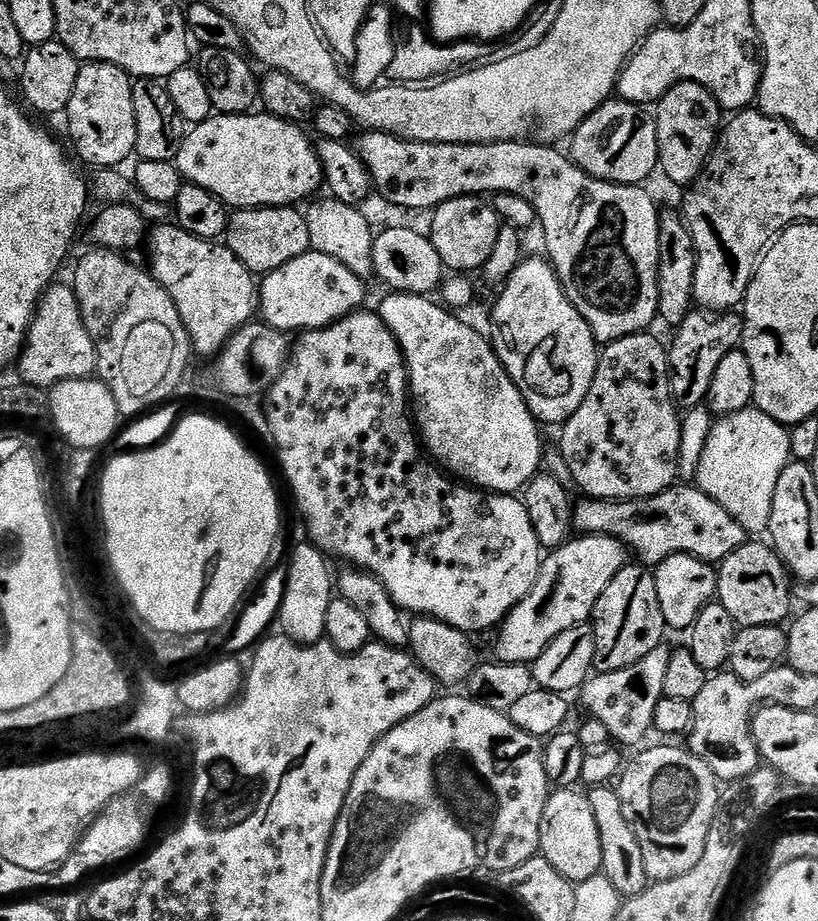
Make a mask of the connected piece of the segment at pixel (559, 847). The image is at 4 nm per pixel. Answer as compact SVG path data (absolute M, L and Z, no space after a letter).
M579 787L556 788L549 791L548 801L546 802L546 810L542 810L542 826L540 827L540 850L539 855L546 858L546 862L550 862L550 866L554 866L554 870L558 870L558 874L562 874L562 878L572 881L573 884L581 884L586 882L586 878L601 875L600 867L602 866L602 838L598 834L598 822L594 819L594 810L590 806L587 795Z

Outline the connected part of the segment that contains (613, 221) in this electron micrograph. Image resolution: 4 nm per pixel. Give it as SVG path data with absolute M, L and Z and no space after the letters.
M371 130L363 133L364 137L360 141L357 139L354 149L360 156L362 162L369 170L369 178L372 179L372 187L387 202L394 202L396 206L406 206L413 209L437 208L442 202L453 200L459 196L478 196L485 194L495 194L497 192L509 192L515 196L527 196L536 207L536 219L542 225L544 224L544 244L548 247L546 253L547 259L555 270L556 276L560 279L561 286L564 287L564 293L570 298L572 305L586 318L590 330L596 335L597 341L607 342L626 338L635 332L643 332L651 329L652 323L658 320L658 230L660 229L660 212L654 202L650 200L649 195L643 192L640 186L634 184L611 184L605 180L596 180L590 174L586 174L575 164L567 155L559 152L559 147L549 146L544 142L521 142L519 140L503 140L493 144L455 144L454 142L414 142L405 140L397 142L389 138L382 132L373 132Z

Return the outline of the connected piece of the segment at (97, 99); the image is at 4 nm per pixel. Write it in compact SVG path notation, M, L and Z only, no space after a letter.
M88 62L74 82L74 95L68 103L68 136L76 152L96 170L115 169L136 151L136 119L134 118L134 80L113 64Z

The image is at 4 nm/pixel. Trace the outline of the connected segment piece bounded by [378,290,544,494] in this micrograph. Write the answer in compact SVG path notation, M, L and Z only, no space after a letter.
M395 290L387 294L389 296L378 307L378 314L382 322L386 322L390 334L394 334L404 356L404 364L408 367L410 408L427 455L445 473L469 486L485 492L519 493L541 471L540 459L544 456L544 440L540 437L542 425L496 357L489 337L475 332L466 321L456 317L459 315L455 311L449 310L443 303L435 304L428 296Z

